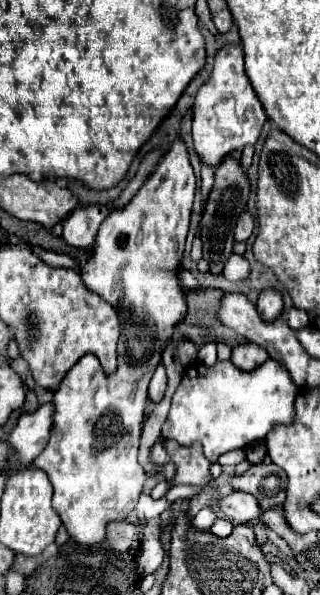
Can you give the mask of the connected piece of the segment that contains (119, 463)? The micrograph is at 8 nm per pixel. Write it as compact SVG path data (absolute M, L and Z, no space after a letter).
M176 141L172 149L160 159L148 181L132 197L132 201L124 209L116 209L104 219L96 233L92 253L88 261L80 267L84 285L90 291L98 293L102 299L106 299L118 313L122 313L122 331L118 339L118 369L112 375L106 375L100 367L98 357L92 353L82 357L78 365L70 369L70 375L62 379L60 387L54 393L54 415L48 445L32 463L34 467L48 473L54 487L52 507L60 515L70 537L80 545L94 545L104 541L106 525L110 521L124 519L136 507L138 495L142 493L142 485L146 481L144 469L136 461L146 407L146 391L138 389L138 383L142 381L142 377L154 373L154 369L162 361L166 343L172 339L174 327L188 313L178 271L182 265L180 261L184 253L194 191L196 177L188 161L186 145L182 141Z

